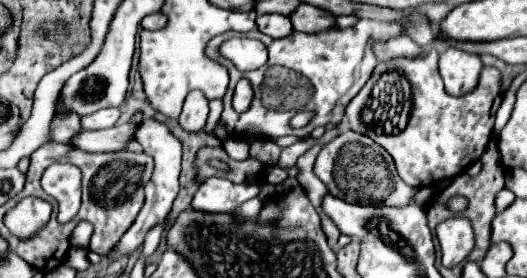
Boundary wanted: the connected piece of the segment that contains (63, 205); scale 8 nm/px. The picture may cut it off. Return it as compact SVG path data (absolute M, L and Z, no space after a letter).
M52 164L42 174L42 188L58 202L58 220L72 220L80 208L80 170L72 164Z

